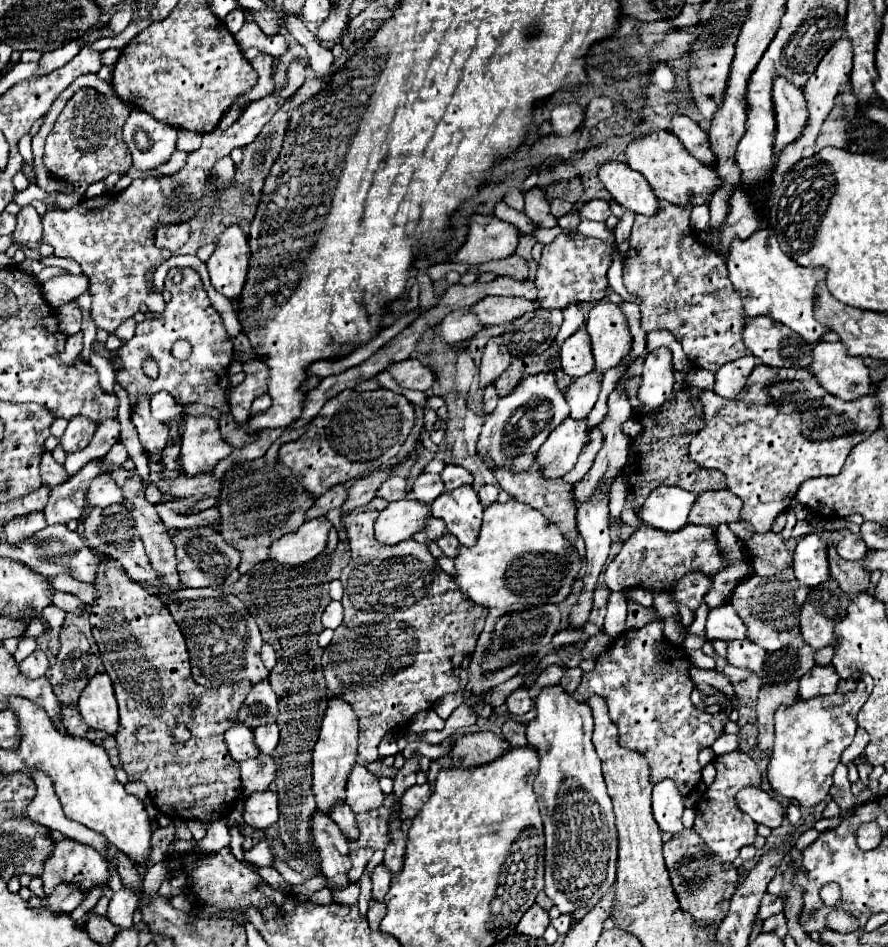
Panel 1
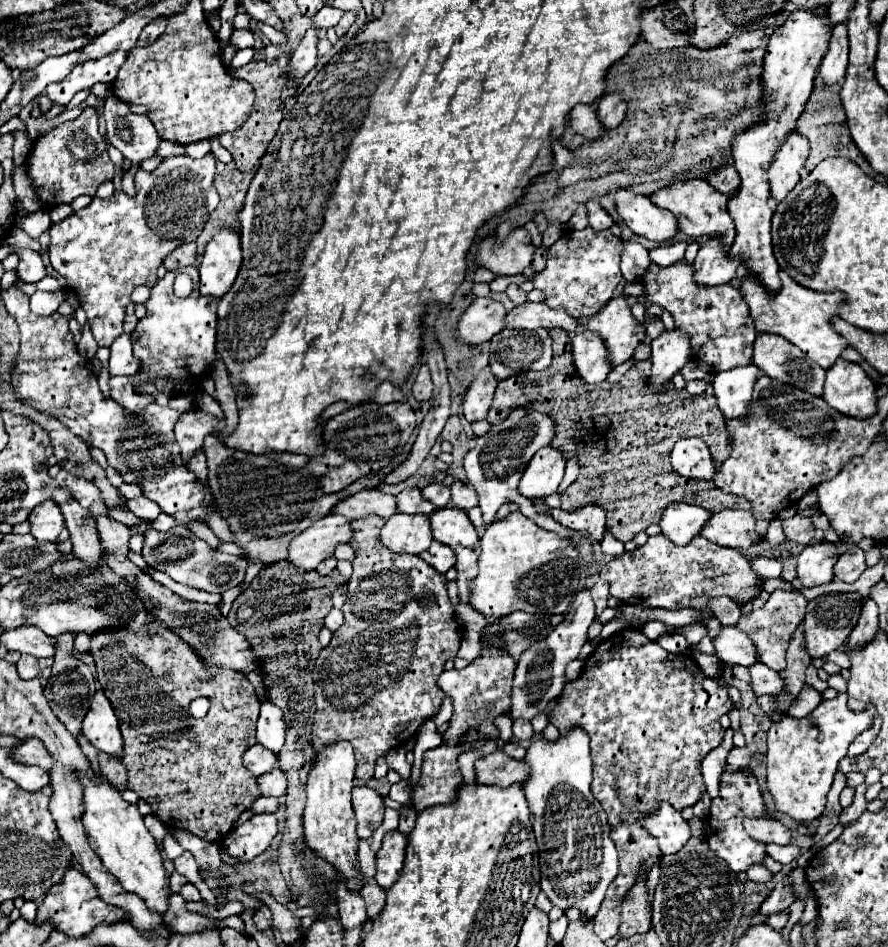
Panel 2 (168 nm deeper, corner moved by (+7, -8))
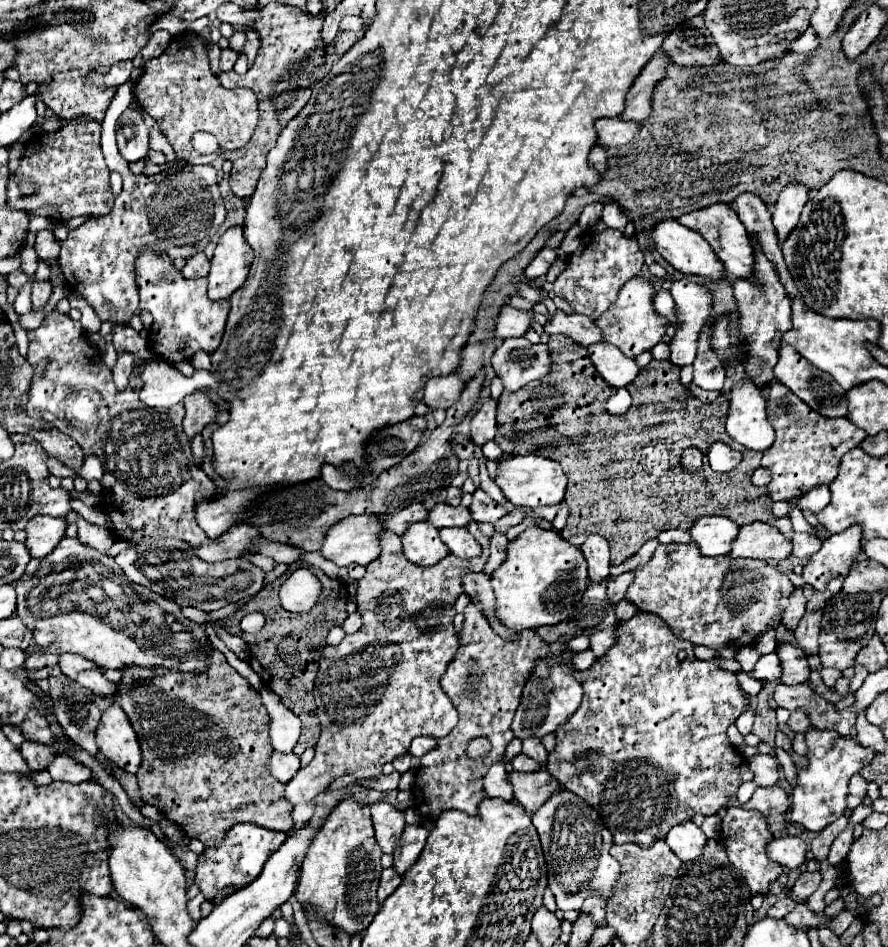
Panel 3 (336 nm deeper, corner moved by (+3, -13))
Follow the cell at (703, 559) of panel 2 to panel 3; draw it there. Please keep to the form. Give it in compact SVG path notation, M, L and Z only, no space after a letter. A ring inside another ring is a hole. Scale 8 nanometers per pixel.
M695 543L681 545L659 545L653 559L635 571L635 581L627 591L627 601L645 613L659 615L679 639L687 639L693 645L705 645L711 649L723 649L727 645L749 647L769 629L771 621L781 615L789 603L789 595L795 591L793 583L777 567L755 561L755 559L733 559L725 557L705 557Z

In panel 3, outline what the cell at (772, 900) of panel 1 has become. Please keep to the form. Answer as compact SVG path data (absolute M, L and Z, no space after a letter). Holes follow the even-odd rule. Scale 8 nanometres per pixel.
M819 871L817 873L801 873L797 883L787 891L787 895L789 897L807 899L807 897L811 897L817 891L819 883L821 883L821 873Z

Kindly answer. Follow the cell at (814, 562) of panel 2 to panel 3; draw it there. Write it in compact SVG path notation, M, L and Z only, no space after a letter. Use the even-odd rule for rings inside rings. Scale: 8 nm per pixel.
M861 527L831 535L803 567L803 579L817 591L837 595L861 553Z

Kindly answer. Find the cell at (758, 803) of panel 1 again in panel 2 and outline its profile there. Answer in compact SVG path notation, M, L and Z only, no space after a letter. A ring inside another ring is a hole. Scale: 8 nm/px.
M769 816L745 818L743 826L753 840L763 842L763 844L767 844L767 842L789 844L789 840L791 840L791 830L785 824L781 824L779 820L773 820Z

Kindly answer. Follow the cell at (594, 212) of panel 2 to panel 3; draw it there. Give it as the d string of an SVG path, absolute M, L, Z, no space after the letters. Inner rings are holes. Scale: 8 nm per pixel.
M607 203L605 209L603 209L601 219L603 219L603 223L609 225L611 229L619 229L619 231L623 231L625 225L629 223L629 217L623 213L623 209L621 209L619 203Z

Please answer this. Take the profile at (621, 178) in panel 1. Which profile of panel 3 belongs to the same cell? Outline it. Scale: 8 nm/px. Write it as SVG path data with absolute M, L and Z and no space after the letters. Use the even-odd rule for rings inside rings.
M671 219L663 221L651 231L651 237L655 241L657 251L683 275L695 275L695 277L703 277L703 279L709 279L709 281L721 281L721 279L727 277L723 263L717 259L715 251L709 247L709 243L699 233L683 227L681 223L671 221Z

